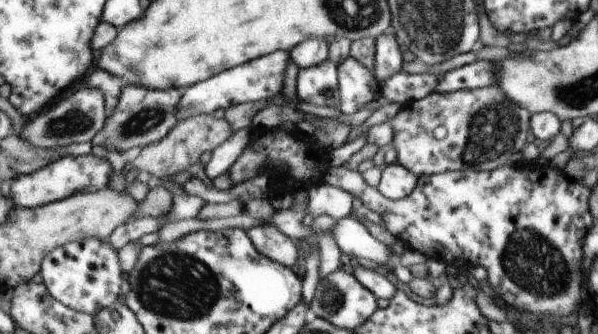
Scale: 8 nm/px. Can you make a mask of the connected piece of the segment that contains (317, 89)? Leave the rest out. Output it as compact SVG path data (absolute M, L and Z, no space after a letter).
M330 60L299 69L295 79L297 99L318 105L318 107L337 107L338 80L337 69Z

